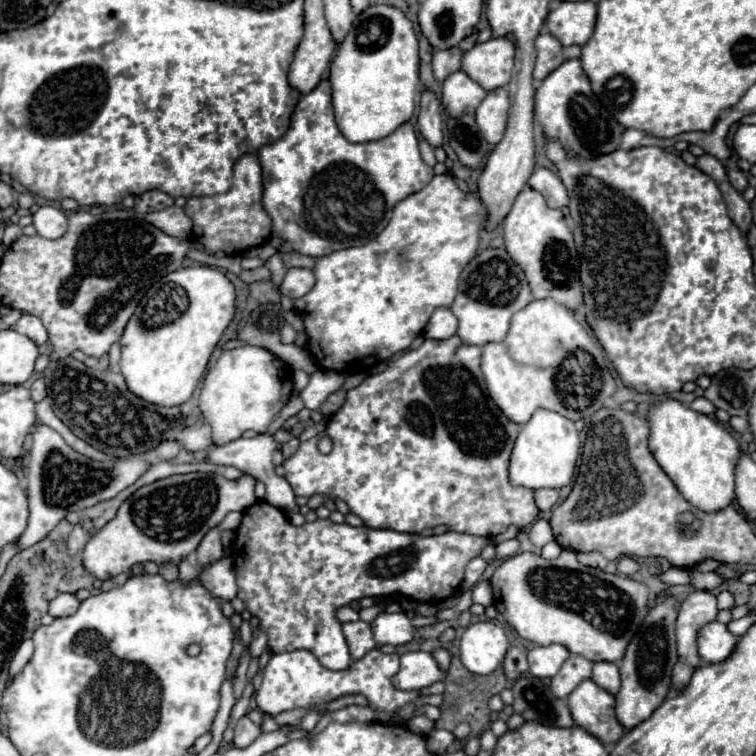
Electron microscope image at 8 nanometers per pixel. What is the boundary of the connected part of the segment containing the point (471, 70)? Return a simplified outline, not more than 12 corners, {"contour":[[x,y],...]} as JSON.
{"contour":[[490,38],[462,56],[462,70],[486,90],[508,84],[514,42]]}

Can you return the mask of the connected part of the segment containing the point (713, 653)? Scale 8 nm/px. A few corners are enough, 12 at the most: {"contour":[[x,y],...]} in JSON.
{"contour":[[726,624],[698,634],[698,652],[708,664],[724,662],[738,644]]}

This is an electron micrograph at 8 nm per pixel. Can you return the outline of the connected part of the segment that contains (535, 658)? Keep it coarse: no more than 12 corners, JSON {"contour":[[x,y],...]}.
{"contour":[[562,644],[528,652],[530,672],[552,678],[570,650]]}

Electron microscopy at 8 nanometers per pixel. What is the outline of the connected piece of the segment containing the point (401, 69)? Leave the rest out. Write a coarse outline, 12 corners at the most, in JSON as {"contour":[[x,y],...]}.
{"contour":[[388,4],[360,12],[330,66],[350,142],[416,106],[418,36]]}

